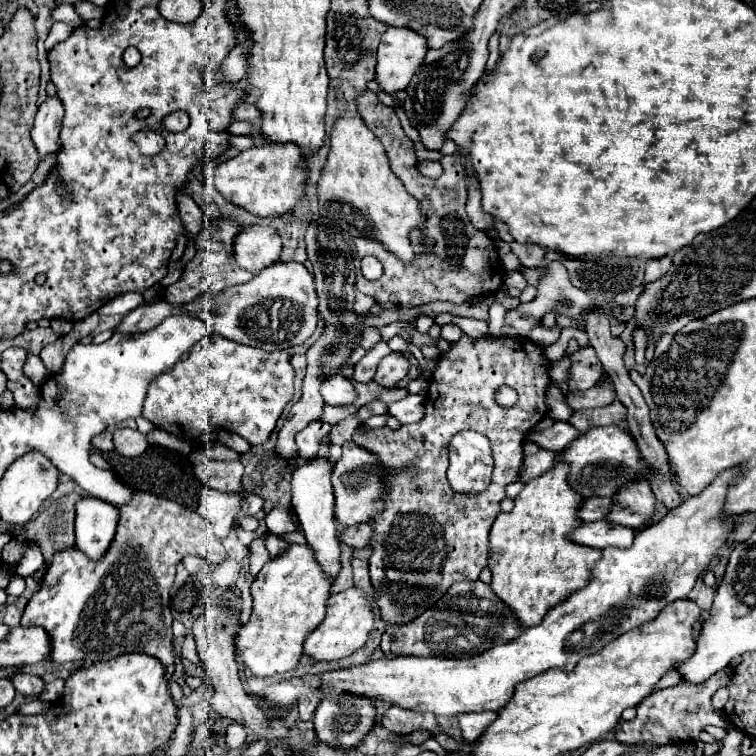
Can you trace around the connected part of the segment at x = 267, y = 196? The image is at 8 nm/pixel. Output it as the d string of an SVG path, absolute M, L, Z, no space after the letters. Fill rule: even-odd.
M264 144L260 148L248 148L248 150L240 152L238 156L218 164L212 174L212 184L234 206L244 208L260 218L274 218L274 216L282 216L296 202L300 202L300 198L304 194L304 180L306 180L304 166L306 166L306 160L302 158L300 148L296 144Z

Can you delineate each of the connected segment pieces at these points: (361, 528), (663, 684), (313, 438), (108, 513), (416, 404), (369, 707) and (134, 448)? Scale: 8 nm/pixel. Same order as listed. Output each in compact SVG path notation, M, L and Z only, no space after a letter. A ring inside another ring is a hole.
M358 524L358 526L350 526L344 528L342 532L338 532L338 540L352 546L352 548L364 548L370 544L370 536L372 536L372 526L370 524Z
M671 670L667 672L656 684L654 691L677 685L683 680L684 679L682 676L680 676L680 673L678 673L676 670Z
M310 422L304 430L300 430L296 434L296 446L300 448L300 462L312 458L312 454L316 454L316 450L320 448L320 440L324 436L328 436L332 430L330 424L322 424L322 422Z
M88 496L76 502L76 546L88 558L100 558L116 532L118 508L100 498Z
M408 394L400 402L388 406L388 412L398 418L402 424L416 424L424 418L424 396Z
M326 696L314 714L316 740L320 740L322 744L328 744L330 748L356 748L364 740L364 736L372 730L374 722L376 722L376 710L370 698Z
M118 428L114 430L114 450L120 452L122 456L138 456L140 452L144 452L148 448L148 440L144 434L140 434L138 430L130 430L130 428Z

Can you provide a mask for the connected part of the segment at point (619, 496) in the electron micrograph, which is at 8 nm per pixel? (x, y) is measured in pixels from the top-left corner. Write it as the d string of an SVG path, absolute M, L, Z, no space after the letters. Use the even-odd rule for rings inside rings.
M644 478L622 486L616 494L612 494L612 500L614 506L608 512L608 520L634 530L648 524L656 504L656 498L652 498L652 490Z

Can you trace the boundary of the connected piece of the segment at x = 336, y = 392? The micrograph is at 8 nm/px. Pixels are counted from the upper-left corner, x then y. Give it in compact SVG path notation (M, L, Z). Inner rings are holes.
M340 372L324 374L320 394L326 404L334 404L334 406L344 406L356 398L352 384Z

